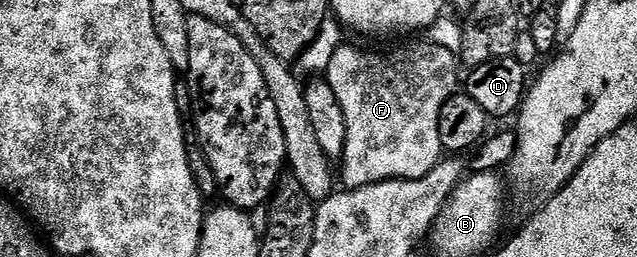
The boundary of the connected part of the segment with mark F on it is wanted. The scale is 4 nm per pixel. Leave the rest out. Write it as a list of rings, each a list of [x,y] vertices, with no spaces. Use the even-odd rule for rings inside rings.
[[[413,42],[393,50],[389,58],[385,54],[372,54],[357,46],[342,44],[331,56],[327,81],[335,90],[346,120],[345,152],[339,159],[339,178],[351,190],[371,184],[390,182],[396,178],[415,180],[427,176],[443,157],[439,140],[439,112],[452,94],[458,93],[457,66],[459,58],[445,46],[433,42]]]

